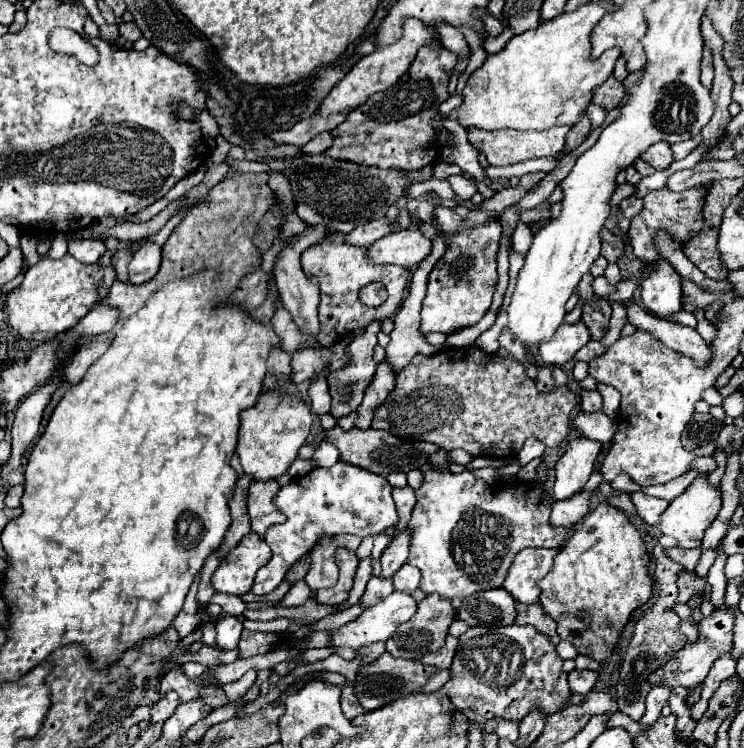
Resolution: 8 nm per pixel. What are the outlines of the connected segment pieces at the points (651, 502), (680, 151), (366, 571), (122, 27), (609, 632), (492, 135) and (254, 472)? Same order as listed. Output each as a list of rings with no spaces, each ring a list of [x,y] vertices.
[[[642,492],[632,494],[632,502],[634,502],[634,506],[636,506],[638,516],[640,516],[646,524],[650,524],[650,526],[658,524],[660,514],[664,512],[664,508],[668,508],[668,502],[666,502],[666,500],[652,498],[652,496],[646,496],[646,494],[642,494]]]
[[[696,134],[696,136],[692,136],[690,140],[684,140],[684,142],[676,142],[676,144],[672,144],[674,160],[682,160],[684,156],[688,156],[688,154],[690,154],[700,142],[702,142],[702,136]]]
[[[372,556],[368,558],[362,558],[360,564],[358,564],[358,572],[354,576],[354,586],[352,586],[352,592],[350,592],[350,598],[344,602],[342,608],[348,608],[352,604],[356,604],[360,598],[362,598],[362,592],[366,588],[366,582],[372,578]]]
[[[120,22],[120,24],[118,24],[118,30],[120,30],[120,34],[122,34],[124,38],[128,38],[130,42],[136,42],[138,38],[142,38],[142,32],[140,32],[140,28],[136,26],[136,22]]]
[[[602,502],[580,520],[578,528],[572,532],[564,548],[560,548],[552,572],[544,576],[544,580],[540,580],[540,604],[544,612],[558,624],[558,634],[562,640],[570,642],[578,650],[578,654],[588,656],[596,662],[604,662],[606,658],[610,658],[632,610],[642,606],[652,596],[652,578],[648,576],[648,566],[650,556],[640,532],[634,528],[630,518],[620,508]]]
[[[556,126],[542,132],[522,132],[522,130],[482,130],[482,128],[468,128],[468,142],[486,154],[488,162],[492,166],[512,166],[530,158],[542,158],[552,156],[564,148],[566,134],[570,132],[570,126]]]
[[[266,392],[258,398],[258,402],[240,414],[240,432],[236,454],[252,480],[270,480],[286,474],[292,460],[296,460],[300,446],[306,442],[312,426],[310,408],[292,396],[276,396],[274,392]]]

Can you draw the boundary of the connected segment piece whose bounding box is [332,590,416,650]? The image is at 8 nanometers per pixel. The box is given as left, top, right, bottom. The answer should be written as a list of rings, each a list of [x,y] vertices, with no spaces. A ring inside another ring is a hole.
[[[394,590],[380,600],[380,604],[366,608],[356,620],[334,630],[332,646],[350,646],[352,650],[358,650],[372,642],[386,642],[400,624],[414,616],[414,612],[416,600],[406,592]]]

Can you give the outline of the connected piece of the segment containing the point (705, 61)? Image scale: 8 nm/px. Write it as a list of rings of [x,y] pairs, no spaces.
[[[704,48],[704,56],[702,56],[702,74],[700,74],[700,82],[704,84],[704,88],[712,90],[712,78],[714,78],[714,70],[712,70],[712,54],[708,48]]]

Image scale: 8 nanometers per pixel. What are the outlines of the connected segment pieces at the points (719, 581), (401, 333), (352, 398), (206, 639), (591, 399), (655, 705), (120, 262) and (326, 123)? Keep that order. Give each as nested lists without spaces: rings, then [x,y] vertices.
[[[720,556],[720,560],[716,560],[708,572],[708,582],[712,586],[712,604],[716,604],[718,608],[726,608],[722,604],[724,600],[724,592],[726,592],[726,578],[724,578],[724,564],[726,564],[726,556]]]
[[[440,232],[436,238],[432,238],[432,252],[418,264],[414,276],[412,276],[412,284],[410,284],[410,292],[408,292],[408,298],[402,302],[396,318],[394,318],[394,330],[390,334],[390,344],[386,346],[386,362],[394,368],[394,372],[400,372],[416,354],[422,354],[422,356],[432,356],[432,352],[438,352],[438,348],[430,346],[426,342],[426,338],[422,336],[420,332],[420,306],[422,306],[422,300],[426,296],[426,282],[428,282],[428,274],[432,272],[436,262],[442,258],[442,254],[446,252],[446,234]]]
[[[372,320],[366,328],[364,328],[364,334],[358,334],[352,338],[352,342],[348,344],[348,356],[350,356],[350,364],[338,368],[338,370],[330,370],[330,374],[326,376],[328,380],[328,386],[330,386],[330,394],[332,394],[332,416],[334,418],[342,418],[342,416],[348,416],[350,412],[354,412],[360,402],[362,402],[362,396],[364,396],[364,390],[368,388],[368,384],[372,382],[374,378],[374,372],[376,372],[376,362],[372,358],[374,354],[374,348],[378,344],[378,332],[382,330],[382,320]]]
[[[208,622],[202,625],[202,638],[201,642],[210,647],[216,648],[216,628],[213,622]]]
[[[582,390],[582,410],[584,412],[602,412],[602,396],[598,390],[584,392]]]
[[[652,684],[652,690],[646,698],[646,714],[642,716],[640,724],[652,724],[656,722],[656,718],[660,716],[662,708],[668,704],[668,696],[670,696],[670,688],[664,684]]]
[[[140,238],[140,240],[134,240],[128,248],[122,248],[122,250],[112,252],[112,266],[114,266],[114,270],[116,270],[116,278],[118,278],[118,280],[124,280],[124,282],[126,282],[126,278],[128,278],[126,264],[130,262],[130,256],[132,256],[140,246],[144,246],[146,242],[148,242],[148,238]]]
[[[350,110],[346,112],[340,112],[340,114],[330,114],[330,116],[322,116],[322,114],[314,114],[302,122],[298,122],[294,128],[290,130],[278,130],[272,134],[272,140],[276,144],[280,142],[286,142],[286,144],[294,144],[294,146],[304,146],[308,140],[312,140],[316,134],[320,132],[326,132],[326,130],[334,130],[348,114]]]

